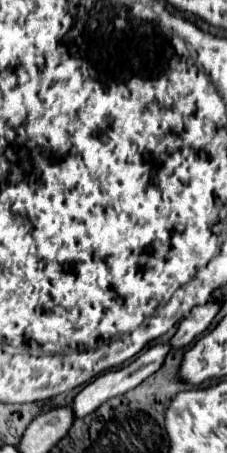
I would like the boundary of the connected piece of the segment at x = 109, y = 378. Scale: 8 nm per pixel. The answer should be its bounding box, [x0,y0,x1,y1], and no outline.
[72,343,172,417]

